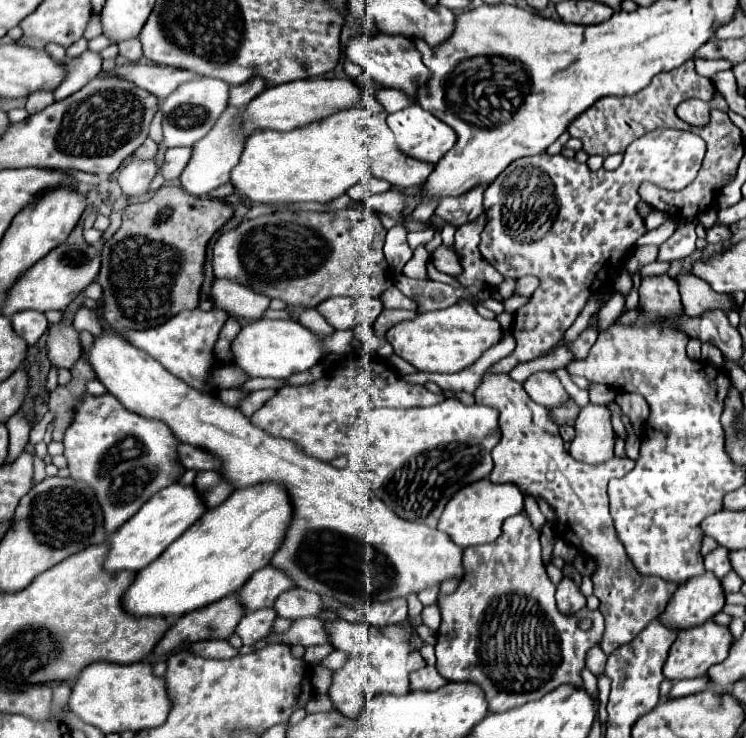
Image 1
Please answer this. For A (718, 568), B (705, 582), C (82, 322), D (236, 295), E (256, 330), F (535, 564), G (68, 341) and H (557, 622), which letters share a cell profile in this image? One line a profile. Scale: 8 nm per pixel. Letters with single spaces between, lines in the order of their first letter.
A
B
C
D
E
F H
G

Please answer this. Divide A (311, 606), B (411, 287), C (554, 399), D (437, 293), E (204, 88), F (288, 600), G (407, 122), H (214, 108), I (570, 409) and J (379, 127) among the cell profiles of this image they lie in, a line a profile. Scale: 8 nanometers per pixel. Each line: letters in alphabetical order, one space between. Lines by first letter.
A F
B D
C
E H
G
I
J

